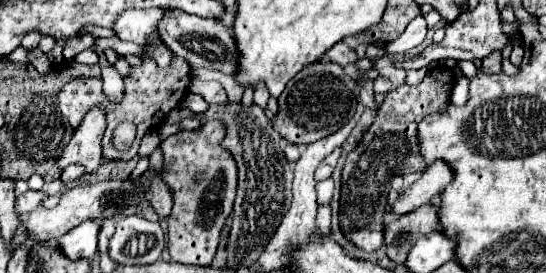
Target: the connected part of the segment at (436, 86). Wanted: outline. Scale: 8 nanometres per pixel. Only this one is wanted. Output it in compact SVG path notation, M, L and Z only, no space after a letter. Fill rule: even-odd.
M443 66L427 72L419 86L401 85L389 92L380 108L373 126L365 132L359 146L347 156L343 166L341 186L341 230L359 248L371 252L383 246L383 216L387 208L387 196L393 176L423 172L425 162L417 146L417 124L429 114L443 114L451 102L451 90L455 86L455 74Z

